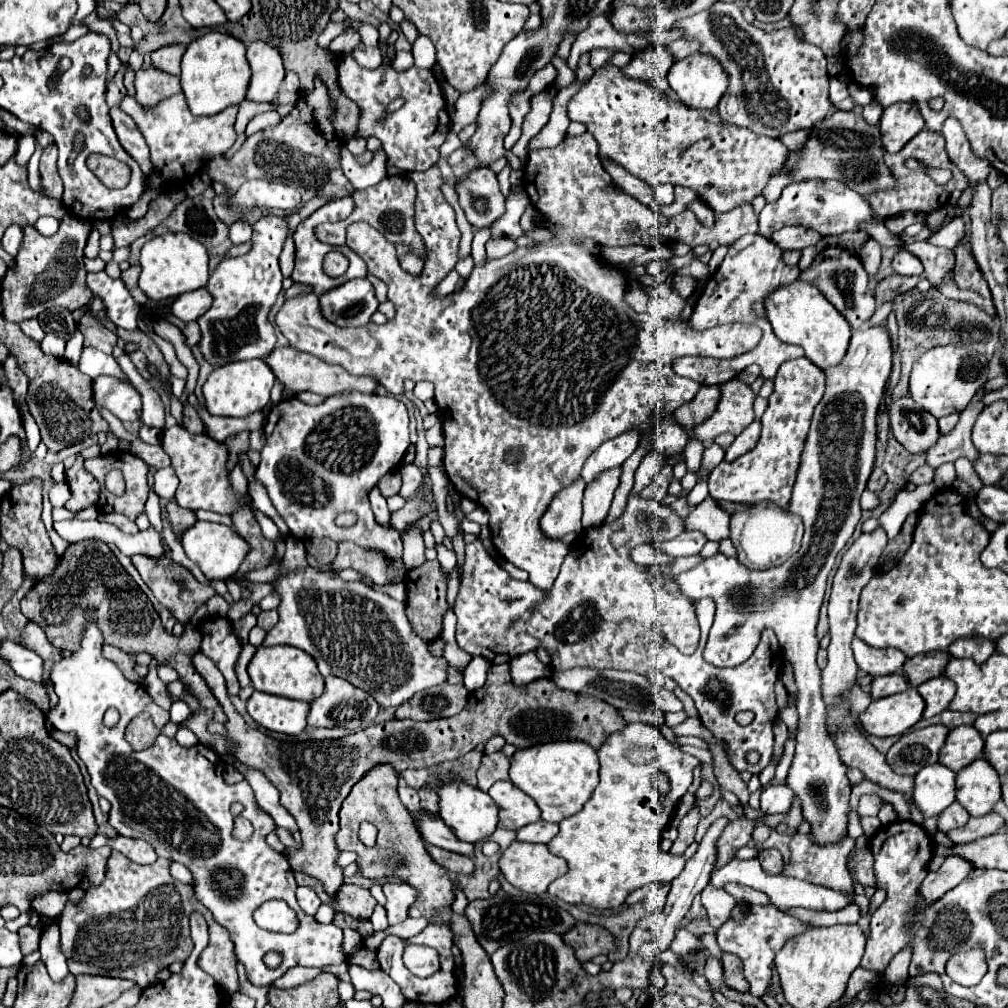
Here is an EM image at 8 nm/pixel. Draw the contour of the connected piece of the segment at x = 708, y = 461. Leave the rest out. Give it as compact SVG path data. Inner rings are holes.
M713 443L709 449L705 449L705 457L703 457L703 463L705 463L705 465L701 465L701 471L699 471L699 473L709 473L719 461L723 461L723 449ZM715 449L719 449L721 453L719 453L719 451L715 453Z

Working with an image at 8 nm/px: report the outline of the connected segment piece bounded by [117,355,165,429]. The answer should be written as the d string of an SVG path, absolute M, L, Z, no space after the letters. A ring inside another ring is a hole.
M121 355L121 357L117 359L117 363L121 365L123 373L129 377L131 384L135 389L139 389L139 393L141 393L141 399L143 399L141 423L145 423L145 425L149 425L149 427L163 429L163 427L165 427L165 407L163 407L161 397L149 387L149 383L139 374L127 355Z

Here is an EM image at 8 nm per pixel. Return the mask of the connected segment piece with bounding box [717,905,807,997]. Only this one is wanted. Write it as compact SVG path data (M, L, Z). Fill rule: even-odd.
M751 905L749 915L747 915L747 919L743 923L735 923L733 919L729 918L717 931L717 943L719 943L719 947L723 951L741 957L745 977L747 977L747 981L751 985L749 993L753 997L761 997L767 991L767 985L769 985L769 979L771 979L771 965L773 965L773 959L775 959L777 951L785 945L787 939L803 933L805 929L807 929L807 925L799 923L797 919L793 919L789 915L779 913L779 909Z

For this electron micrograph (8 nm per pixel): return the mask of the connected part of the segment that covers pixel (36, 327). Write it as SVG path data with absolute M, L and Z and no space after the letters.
M27 319L27 321L23 321L23 323L21 323L21 331L27 333L27 337L35 339L37 343L43 341L43 337L45 337L45 333L43 333L41 325L37 323L37 319Z

